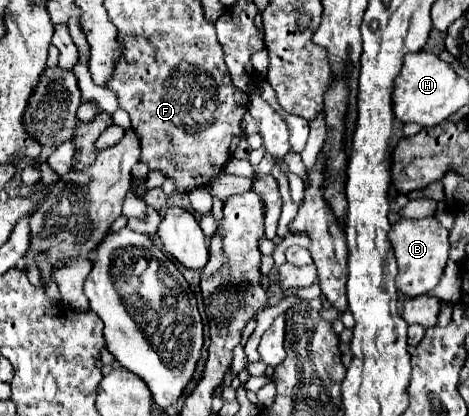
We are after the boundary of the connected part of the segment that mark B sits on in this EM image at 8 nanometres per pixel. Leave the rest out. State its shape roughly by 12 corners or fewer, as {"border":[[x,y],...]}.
{"border":[[437,218],[393,224],[397,288],[433,290],[449,258]]}

